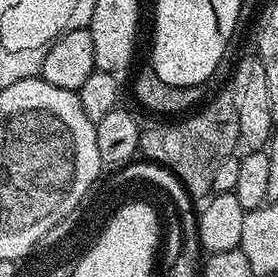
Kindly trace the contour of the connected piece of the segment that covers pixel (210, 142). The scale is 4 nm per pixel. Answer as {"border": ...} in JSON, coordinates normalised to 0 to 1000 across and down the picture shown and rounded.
{"border":[[[806,332],[781,347],[766,368],[737,365],[701,404],[651,422],[644,433],[590,433],[579,455],[547,455],[507,466],[504,477],[504,556],[536,588],[583,599],[612,617],[640,653],[669,679],[669,693],[691,711],[694,733],[730,736],[763,711],[770,690],[770,621],[799,578],[838,567],[853,552],[849,527],[867,523],[863,480],[856,477],[856,390],[842,390],[842,361],[831,336]]]}

